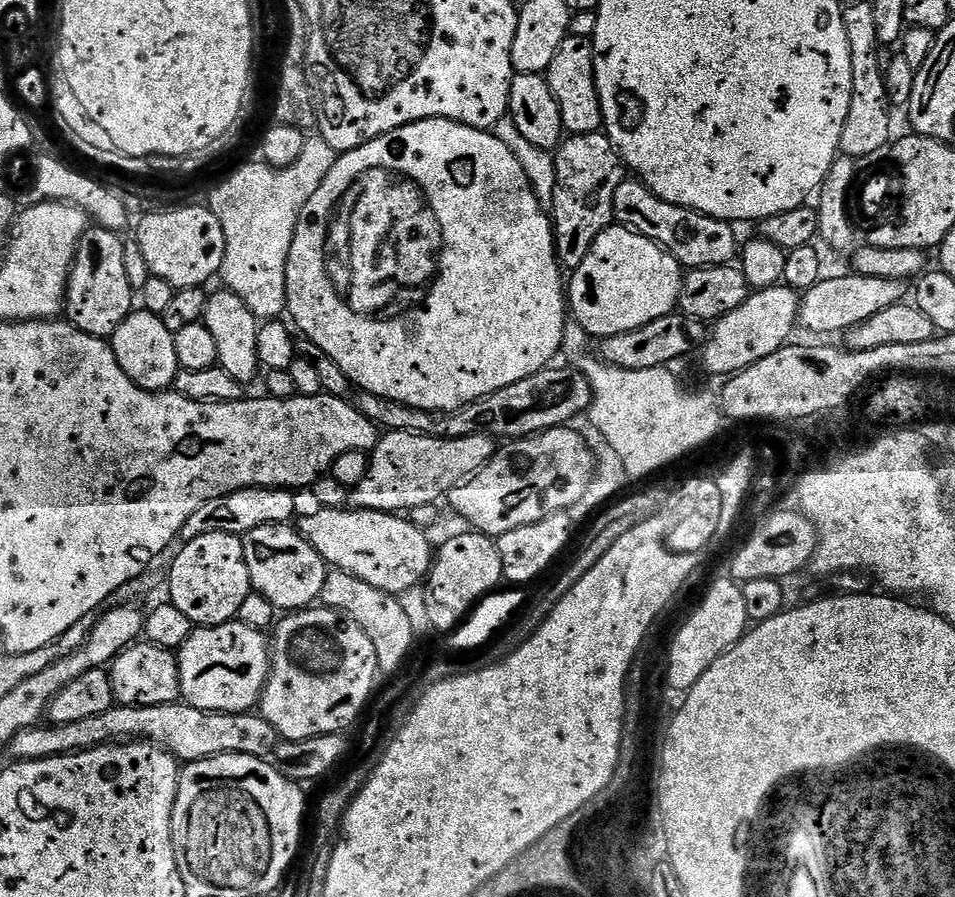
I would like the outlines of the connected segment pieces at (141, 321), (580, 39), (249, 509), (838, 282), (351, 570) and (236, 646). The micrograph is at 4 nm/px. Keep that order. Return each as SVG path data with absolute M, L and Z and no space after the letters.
M134 310L110 337L114 358L118 358L118 366L122 366L122 370L126 370L126 374L140 388L145 388L148 392L171 389L181 370L172 334L170 330L166 330L161 317L155 316L152 312Z
M569 34L562 42L562 46L558 46L558 54L554 54L550 62L546 79L558 102L558 110L562 110L565 133L577 136L603 129L604 115L598 98L598 86L594 74L594 50L589 37Z
M286 488L234 490L222 498L206 502L206 506L198 506L198 510L194 510L190 518L186 518L186 526L182 526L179 539L187 542L194 538L202 538L202 534L230 534L242 538L250 530L258 530L258 526L287 524L293 519L292 515L297 515L296 496L295 491Z
M832 276L821 278L809 292L800 298L799 327L809 328L812 332L824 336L827 332L847 333L849 330L864 324L874 314L882 314L890 306L901 303L905 299L903 280L890 278L870 278L869 276Z
M317 507L313 516L299 517L298 531L314 550L332 568L342 570L346 574L354 574L354 578L362 578L362 582L370 582L370 586L378 586L378 590L389 592L391 596L399 597L406 590L421 587L432 570L434 559L434 544L428 541L429 533L413 524L411 519L400 514L374 512L371 508L349 510L343 508Z
M239 622L219 624L213 628L200 626L178 649L178 659L183 703L207 712L250 712L259 705L264 694L264 683L270 671L270 644L265 633L250 630L250 626L242 626Z

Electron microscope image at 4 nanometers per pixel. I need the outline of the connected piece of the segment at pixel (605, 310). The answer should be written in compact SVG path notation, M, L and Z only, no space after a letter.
M613 226L602 230L598 238L594 238L594 246L590 246L590 254L571 273L566 284L566 295L570 312L588 332L589 337L603 338L614 334L626 334L626 330L638 330L638 326L646 326L646 322L654 322L663 316L677 311L680 302L680 287L685 273L680 264L665 248L654 243L629 228Z

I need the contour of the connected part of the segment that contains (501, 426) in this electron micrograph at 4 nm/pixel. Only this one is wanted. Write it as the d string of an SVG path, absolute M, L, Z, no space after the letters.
M571 366L556 367L546 367L538 374L530 374L530 378L522 378L522 382L514 382L514 386L506 386L453 412L423 412L369 392L359 393L358 407L370 422L390 432L409 432L443 440L483 434L511 442L524 436L536 436L551 428L571 425L575 416L583 417L592 407L592 387L586 377Z

